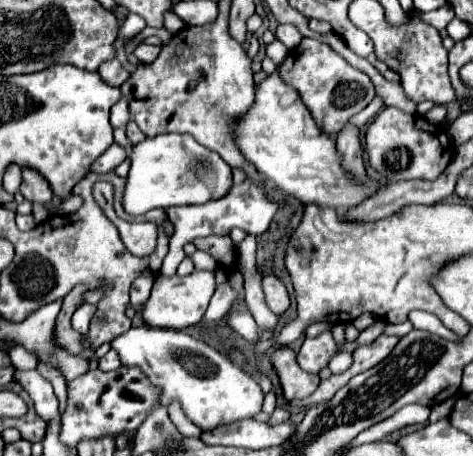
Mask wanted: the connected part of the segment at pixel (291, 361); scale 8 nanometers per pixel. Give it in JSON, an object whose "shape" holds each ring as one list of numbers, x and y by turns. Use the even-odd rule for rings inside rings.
{"shape":[[278,348,272,354,272,364,280,376,280,384,284,390,286,400,302,400,308,398,320,384,318,374,304,372,298,362,296,354,290,348]]}

